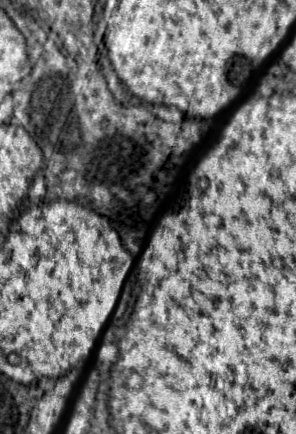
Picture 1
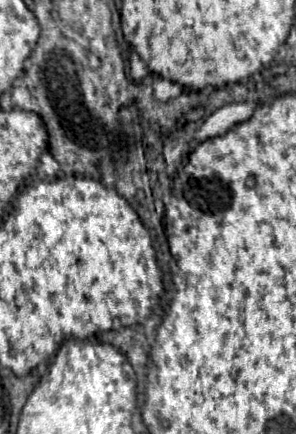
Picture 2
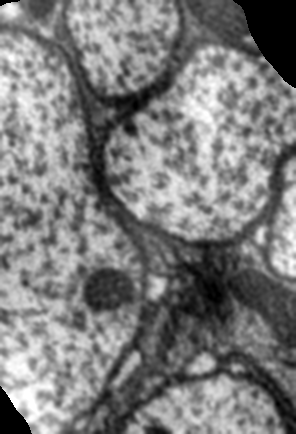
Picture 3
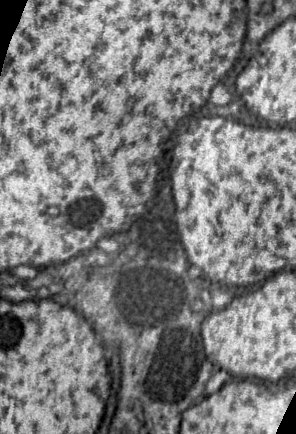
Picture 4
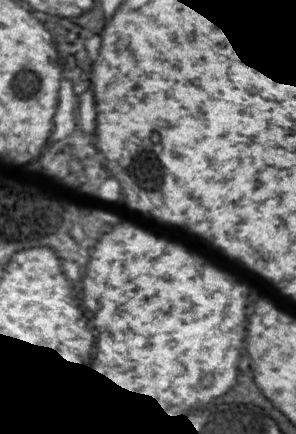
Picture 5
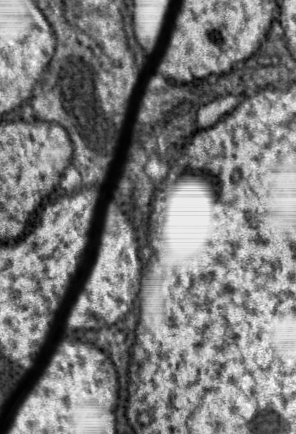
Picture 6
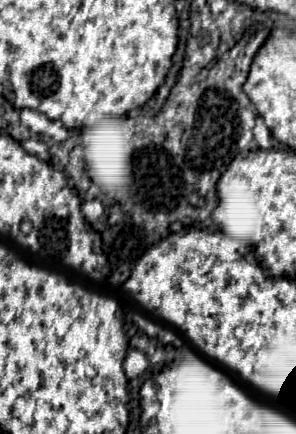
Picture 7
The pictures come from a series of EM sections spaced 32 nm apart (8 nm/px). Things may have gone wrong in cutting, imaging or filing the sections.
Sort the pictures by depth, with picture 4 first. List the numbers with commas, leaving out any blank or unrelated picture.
4, 7, 1, 5, 3, 6, 2

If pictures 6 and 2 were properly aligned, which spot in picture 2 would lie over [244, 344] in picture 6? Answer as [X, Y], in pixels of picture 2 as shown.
[257, 349]

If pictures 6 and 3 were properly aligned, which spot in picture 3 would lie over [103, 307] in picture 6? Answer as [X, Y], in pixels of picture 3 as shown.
[124, 142]

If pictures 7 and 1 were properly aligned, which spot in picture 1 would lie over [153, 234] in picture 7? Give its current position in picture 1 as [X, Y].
[102, 207]

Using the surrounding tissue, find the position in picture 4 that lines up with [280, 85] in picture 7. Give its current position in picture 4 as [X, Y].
[209, 431]

